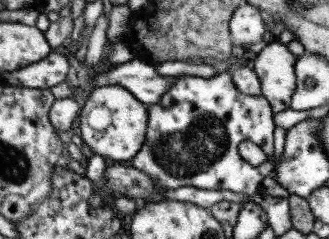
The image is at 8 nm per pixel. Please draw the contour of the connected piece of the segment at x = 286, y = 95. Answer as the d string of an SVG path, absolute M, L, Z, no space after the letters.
M270 39L263 49L251 58L252 70L259 80L261 95L267 99L271 113L275 115L289 108L289 99L296 88L296 56L291 54L283 43Z

